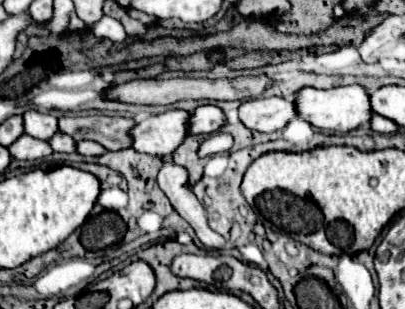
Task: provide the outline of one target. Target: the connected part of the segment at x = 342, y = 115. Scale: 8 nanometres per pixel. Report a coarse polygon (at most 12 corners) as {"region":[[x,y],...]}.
{"region":[[361,85],[303,87],[295,111],[321,131],[347,133],[373,115]]}

